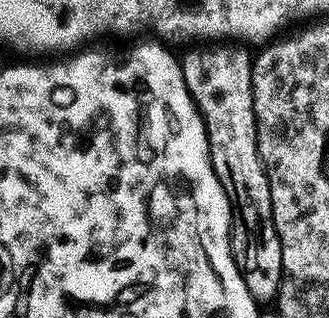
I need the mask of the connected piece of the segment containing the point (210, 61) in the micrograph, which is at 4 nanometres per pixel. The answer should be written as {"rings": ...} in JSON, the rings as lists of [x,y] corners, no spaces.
{"rings":[[[239,42],[208,44],[211,44],[208,48],[191,48],[187,53],[182,53],[185,86],[199,107],[207,131],[211,165],[231,203],[231,252],[239,266],[241,278],[256,302],[274,301],[283,277],[281,242],[273,226],[269,178],[257,150],[251,85],[253,56]]]}

